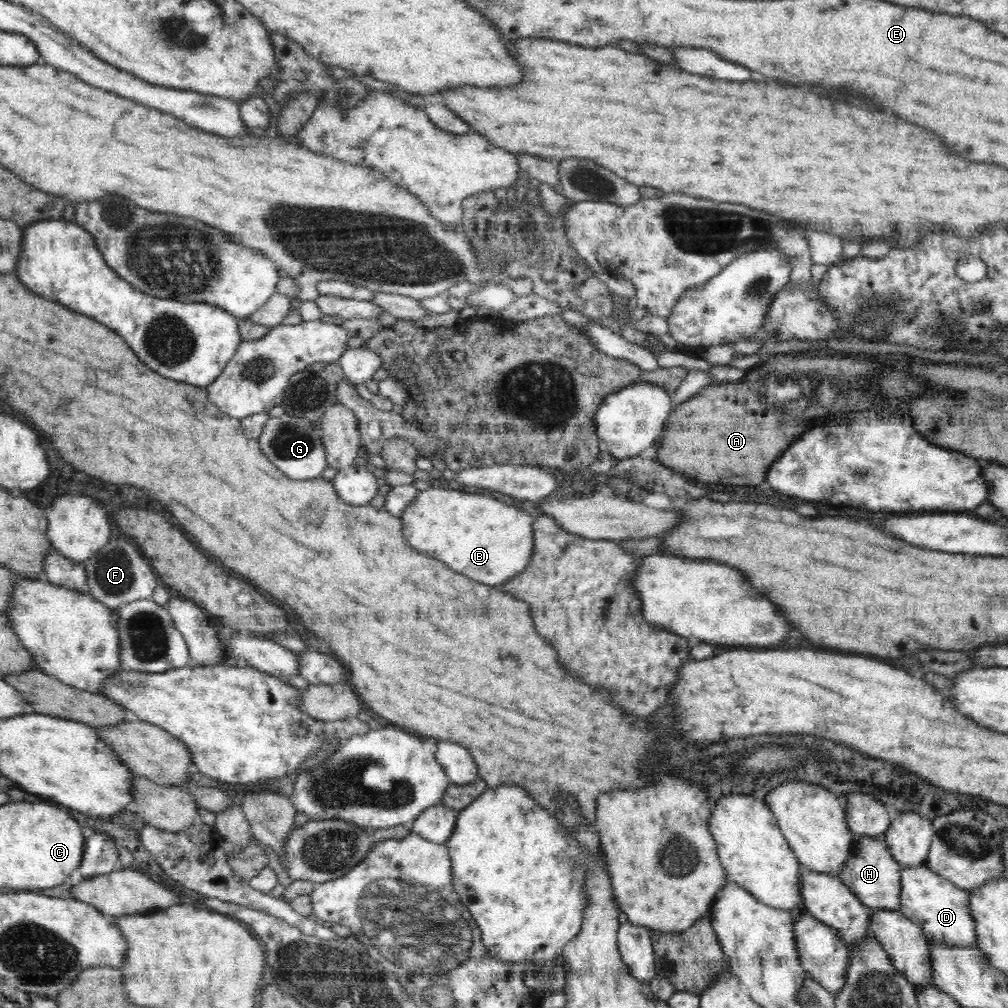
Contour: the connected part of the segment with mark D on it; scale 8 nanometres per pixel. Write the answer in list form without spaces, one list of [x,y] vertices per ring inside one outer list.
[[[926,864],[901,867],[902,890],[899,910],[912,922],[922,927],[929,943],[977,947],[976,923],[969,907],[969,894],[939,876]]]

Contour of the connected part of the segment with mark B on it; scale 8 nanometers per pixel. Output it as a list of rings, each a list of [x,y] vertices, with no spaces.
[[[421,485],[416,498],[404,509],[400,519],[404,538],[414,550],[442,560],[452,570],[488,586],[499,587],[518,576],[528,566],[533,553],[533,517],[529,510],[514,508],[491,495]]]

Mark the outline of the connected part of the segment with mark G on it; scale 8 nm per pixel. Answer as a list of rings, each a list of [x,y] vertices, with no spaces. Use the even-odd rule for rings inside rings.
[[[286,412],[280,418],[270,417],[258,439],[264,456],[288,478],[294,480],[318,478],[328,467],[326,451],[322,444],[321,429],[318,424],[314,424],[308,419],[298,418]]]

